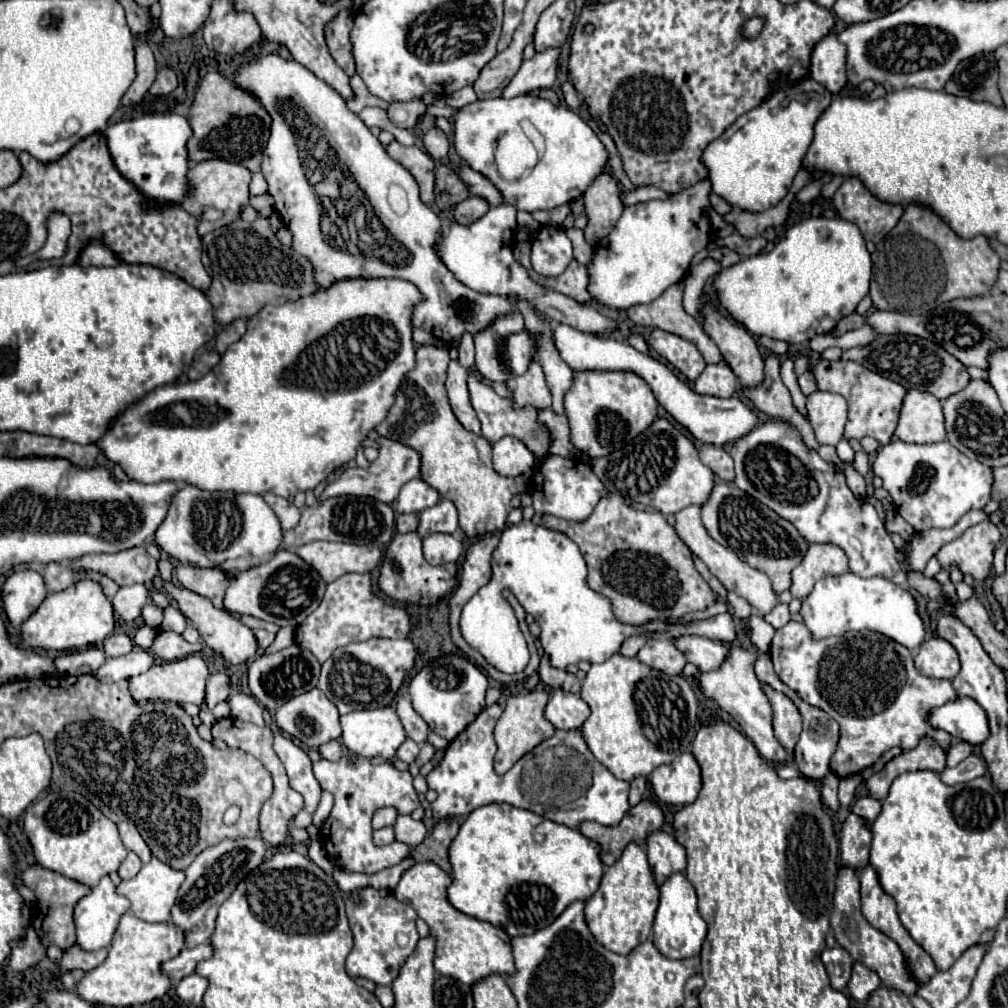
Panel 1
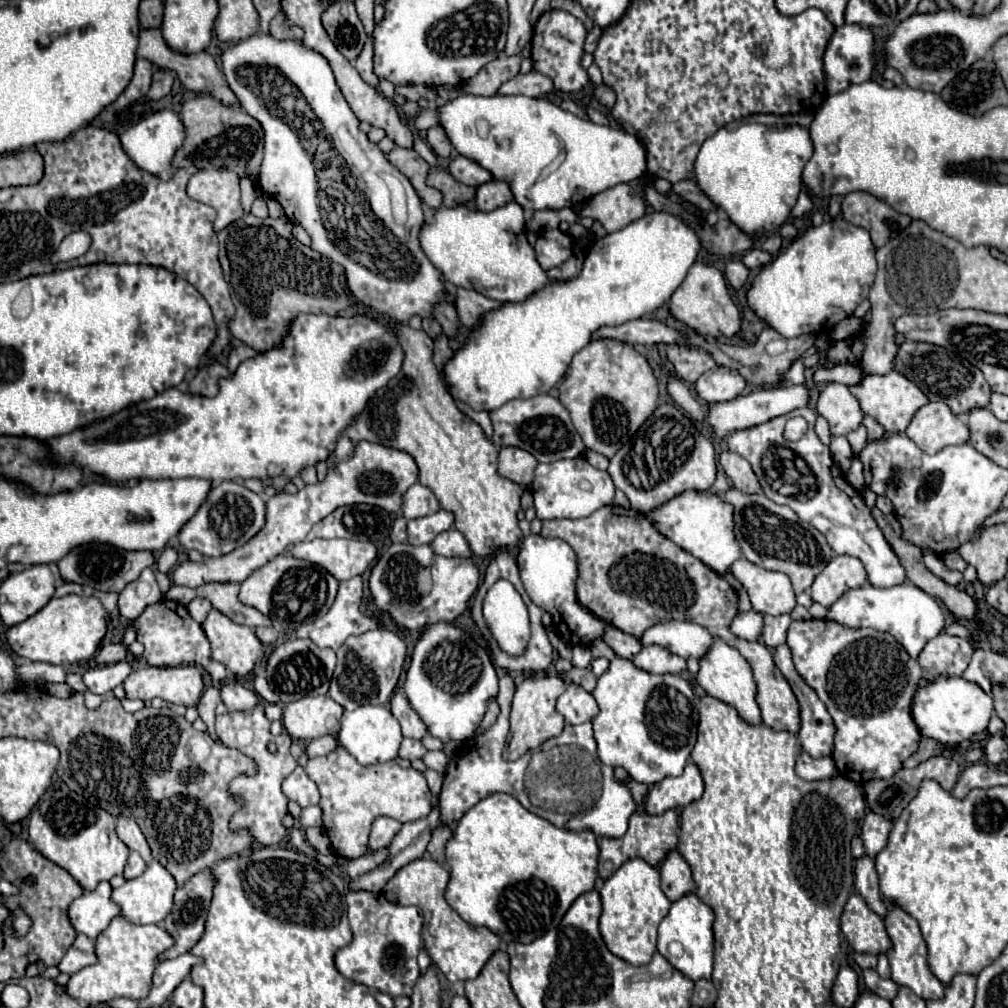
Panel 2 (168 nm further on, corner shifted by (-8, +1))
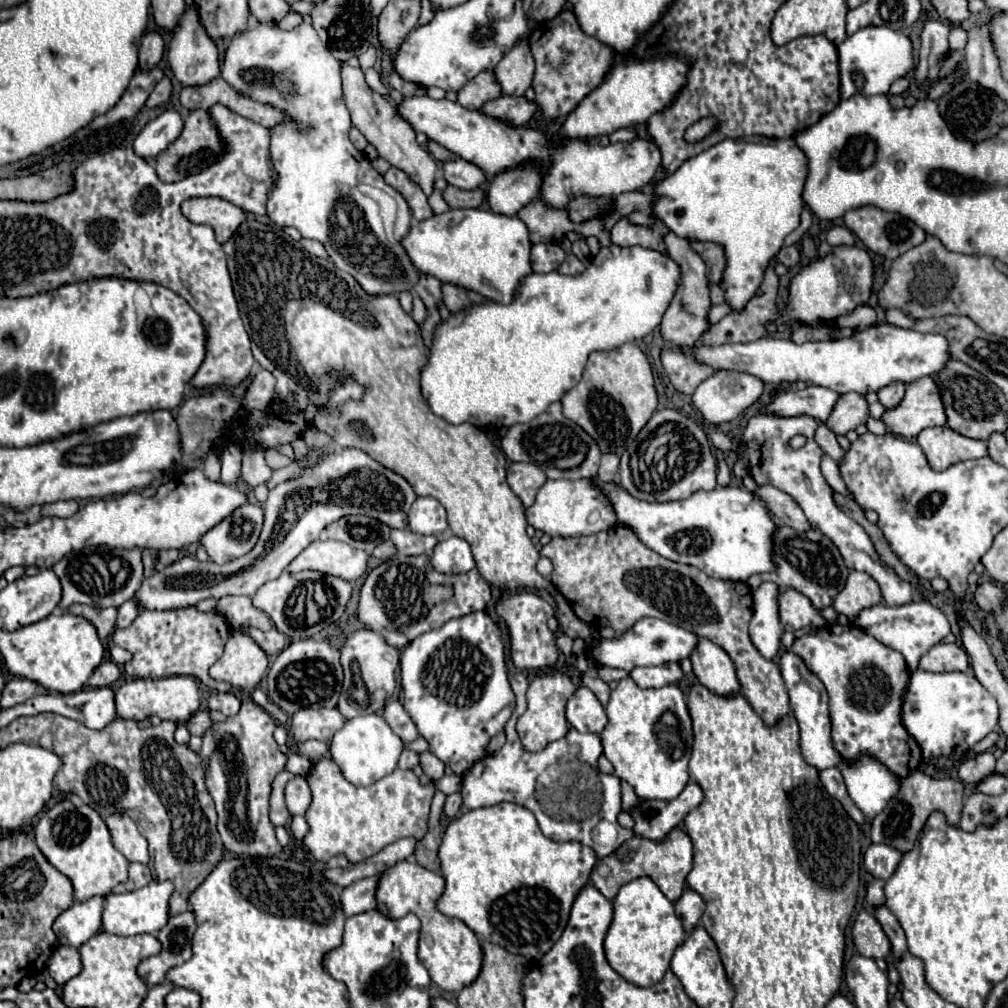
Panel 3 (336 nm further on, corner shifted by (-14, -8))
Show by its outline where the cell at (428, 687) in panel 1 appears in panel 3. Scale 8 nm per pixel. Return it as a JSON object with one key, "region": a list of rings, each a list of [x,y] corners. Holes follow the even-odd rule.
{"region":[[[474,611],[416,637],[400,655],[400,673],[402,705],[414,721],[420,737],[428,741],[430,753],[448,765],[456,775],[470,771],[476,761],[488,755],[486,747],[490,739],[504,730],[516,703],[508,681],[502,629],[498,623],[486,611]]]}

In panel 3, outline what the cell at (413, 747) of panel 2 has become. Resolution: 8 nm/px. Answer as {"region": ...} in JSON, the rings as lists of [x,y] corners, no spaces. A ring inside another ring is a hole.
{"region":[[[404,749],[400,759],[398,759],[398,767],[400,769],[414,769],[416,765],[418,765],[418,753],[410,751],[410,749]]]}

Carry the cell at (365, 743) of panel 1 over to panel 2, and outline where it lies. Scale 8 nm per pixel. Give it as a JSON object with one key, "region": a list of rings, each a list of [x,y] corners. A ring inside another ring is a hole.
{"region":[[[358,706],[352,712],[344,712],[342,728],[338,732],[338,742],[344,746],[360,764],[378,764],[388,762],[398,756],[398,748],[402,744],[402,732],[398,720],[392,716],[390,706]]]}

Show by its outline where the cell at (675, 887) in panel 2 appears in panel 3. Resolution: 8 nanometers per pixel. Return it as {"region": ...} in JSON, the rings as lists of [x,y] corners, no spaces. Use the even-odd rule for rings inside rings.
{"region":[[[686,887],[682,897],[674,903],[674,909],[676,909],[676,915],[682,921],[684,929],[692,931],[692,929],[696,929],[700,925],[700,919],[702,919],[702,913],[706,909],[706,903],[698,893],[694,893],[690,887]]]}

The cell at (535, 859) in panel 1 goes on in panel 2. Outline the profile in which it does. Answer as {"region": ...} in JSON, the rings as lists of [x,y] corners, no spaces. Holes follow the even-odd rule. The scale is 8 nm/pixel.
{"region":[[[492,794],[484,800],[480,800],[474,808],[470,808],[460,822],[454,828],[454,836],[450,838],[450,844],[446,844],[446,862],[450,864],[450,882],[446,888],[446,902],[472,926],[484,926],[488,930],[492,930],[494,934],[498,934],[504,942],[522,942],[528,944],[532,940],[536,940],[536,934],[546,932],[550,928],[556,928],[562,920],[562,916],[566,914],[566,910],[570,908],[570,904],[584,892],[590,892],[596,888],[598,882],[598,842],[596,836],[588,830],[580,830],[580,832],[570,832],[564,828],[558,828],[554,824],[550,824],[548,820],[528,812],[516,798],[512,798],[510,794]]]}

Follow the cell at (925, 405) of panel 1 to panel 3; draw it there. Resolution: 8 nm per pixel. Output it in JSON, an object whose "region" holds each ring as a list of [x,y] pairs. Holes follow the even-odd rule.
{"region":[[[948,427],[924,429],[916,441],[934,471],[944,471],[960,461],[988,457],[988,443],[968,439]]]}

